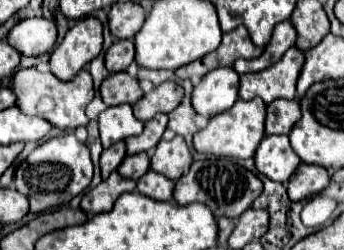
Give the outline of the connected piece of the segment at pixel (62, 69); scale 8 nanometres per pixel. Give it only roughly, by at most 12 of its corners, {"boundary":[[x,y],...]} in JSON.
{"boundary":[[79,20],[51,52],[51,72],[71,80],[103,48],[103,26]]}

